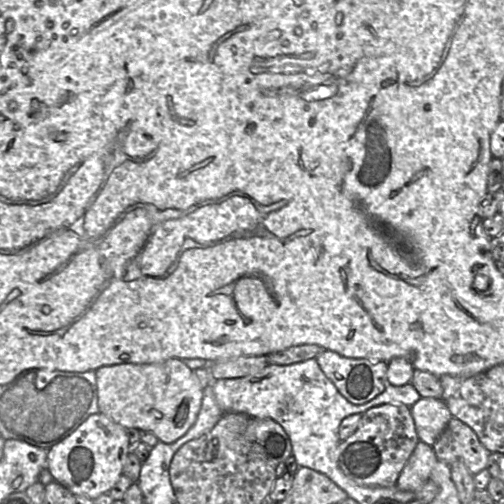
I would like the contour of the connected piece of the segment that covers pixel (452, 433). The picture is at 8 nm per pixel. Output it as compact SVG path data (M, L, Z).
M452 417L437 441L433 445L437 460L448 465L455 462L463 462L472 475L486 469L488 457L491 452L479 441L476 433L461 420Z

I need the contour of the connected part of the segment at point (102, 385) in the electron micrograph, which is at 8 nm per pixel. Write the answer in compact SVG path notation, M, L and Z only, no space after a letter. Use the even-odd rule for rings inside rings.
M171 358L155 364L117 364L95 370L99 412L125 429L152 432L159 441L171 444L196 422L203 389L183 360Z

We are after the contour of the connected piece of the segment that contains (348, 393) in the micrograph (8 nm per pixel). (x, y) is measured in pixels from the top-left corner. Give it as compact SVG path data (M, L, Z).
M324 350L316 358L321 370L350 403L361 405L374 399L389 385L388 363L341 356Z

